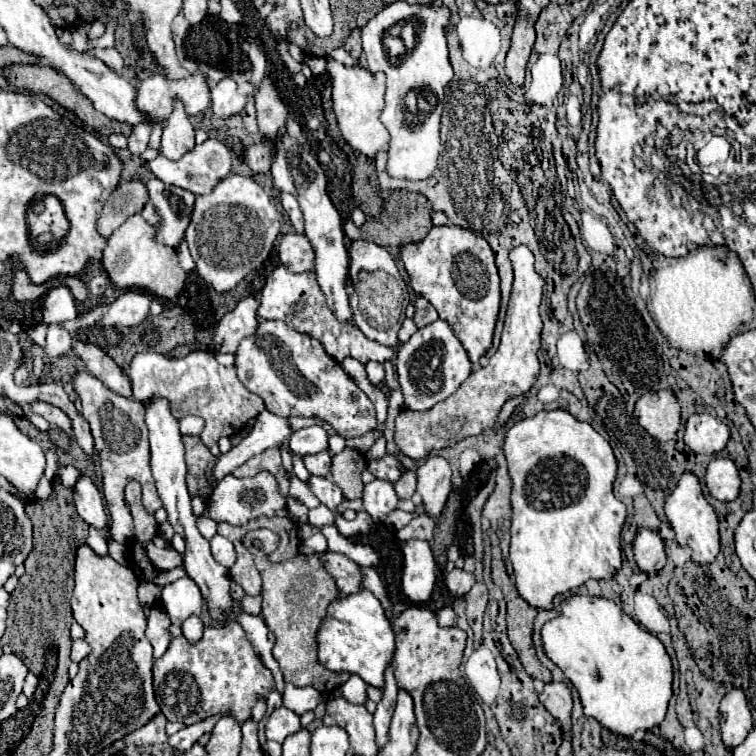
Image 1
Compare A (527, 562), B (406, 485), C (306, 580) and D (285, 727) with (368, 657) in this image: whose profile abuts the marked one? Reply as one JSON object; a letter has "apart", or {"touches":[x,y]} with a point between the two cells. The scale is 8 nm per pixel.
{"A":"apart","B":"apart","C":{"touches":[317,642]},"D":"apart"}

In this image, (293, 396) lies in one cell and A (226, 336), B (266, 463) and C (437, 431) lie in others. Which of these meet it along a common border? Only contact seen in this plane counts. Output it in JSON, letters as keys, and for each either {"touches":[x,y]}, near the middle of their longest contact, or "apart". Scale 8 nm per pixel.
{"A":{"touches":[247,337]},"B":"apart","C":"apart"}

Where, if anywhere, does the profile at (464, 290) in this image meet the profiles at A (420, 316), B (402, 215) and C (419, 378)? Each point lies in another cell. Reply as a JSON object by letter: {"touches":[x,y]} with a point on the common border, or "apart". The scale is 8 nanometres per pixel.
{"A":{"touches":[431,304]},"B":{"touches":[417,241]},"C":{"touches":[458,338]}}

